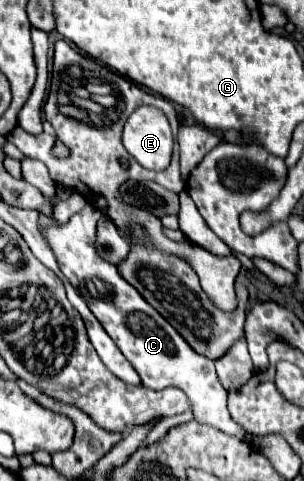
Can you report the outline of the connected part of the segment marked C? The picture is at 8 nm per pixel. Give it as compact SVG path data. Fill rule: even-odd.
M86 205L80 213L76 213L68 225L48 225L42 229L46 241L54 249L58 257L58 265L68 281L76 287L80 297L86 301L94 317L100 321L110 339L120 347L124 357L132 363L136 373L142 379L142 385L152 389L178 387L182 389L194 407L194 417L200 423L212 425L226 435L234 435L246 443L252 443L250 433L246 433L228 413L226 407L226 391L220 385L214 363L206 357L200 357L182 335L152 307L144 301L144 297L120 277L120 271L114 265L108 265L96 255L94 239L96 239L96 223L102 217L98 209ZM176 371L176 383L172 381L172 373Z

